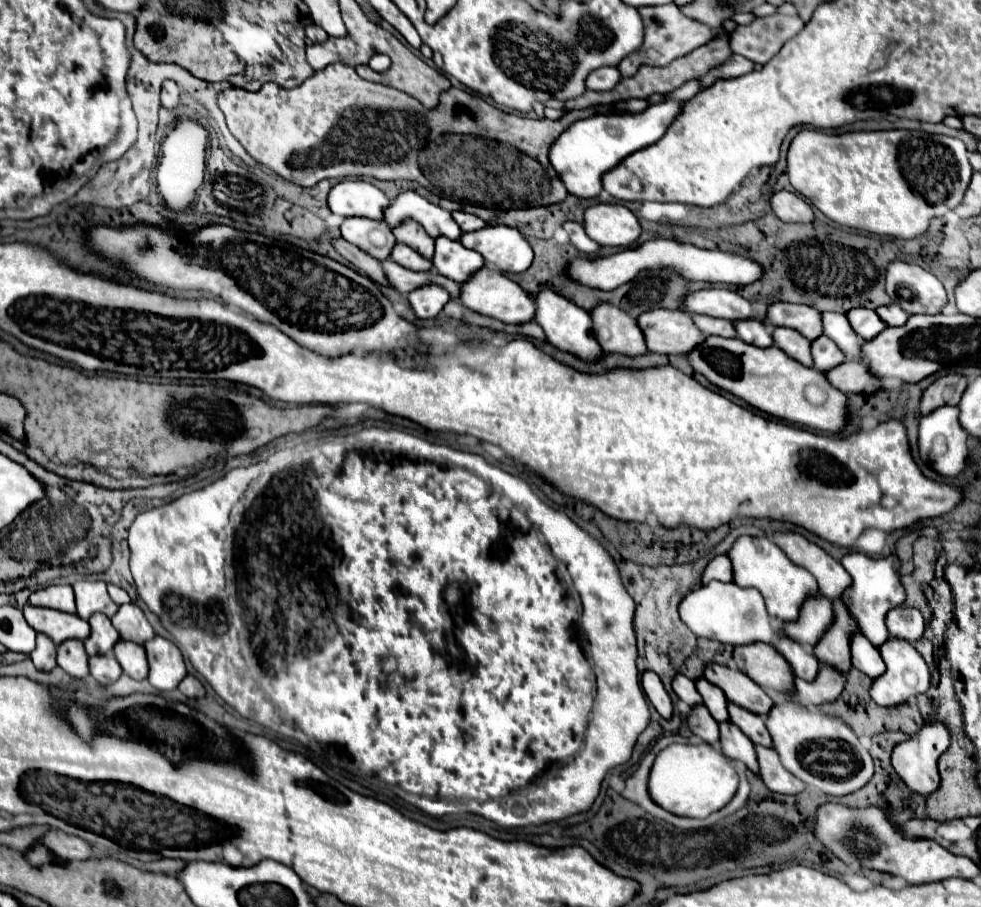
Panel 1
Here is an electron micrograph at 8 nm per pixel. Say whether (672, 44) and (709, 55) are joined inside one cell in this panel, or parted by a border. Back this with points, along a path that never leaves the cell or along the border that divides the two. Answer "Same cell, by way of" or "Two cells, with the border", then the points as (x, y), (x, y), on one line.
Two cells, with the border (630, 78), (635, 76), (642, 66), (668, 67), (675, 59), (684, 57), (691, 53), (691, 51), (710, 43), (718, 37), (719, 33)

